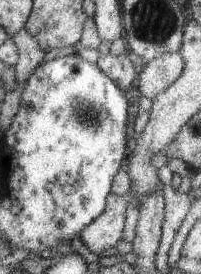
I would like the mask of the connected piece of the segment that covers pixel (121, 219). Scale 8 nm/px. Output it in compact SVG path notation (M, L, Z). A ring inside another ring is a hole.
M109 194L108 206L90 226L82 231L81 240L91 252L101 254L114 248L123 241L123 228L126 226L127 210L131 203L130 196Z

